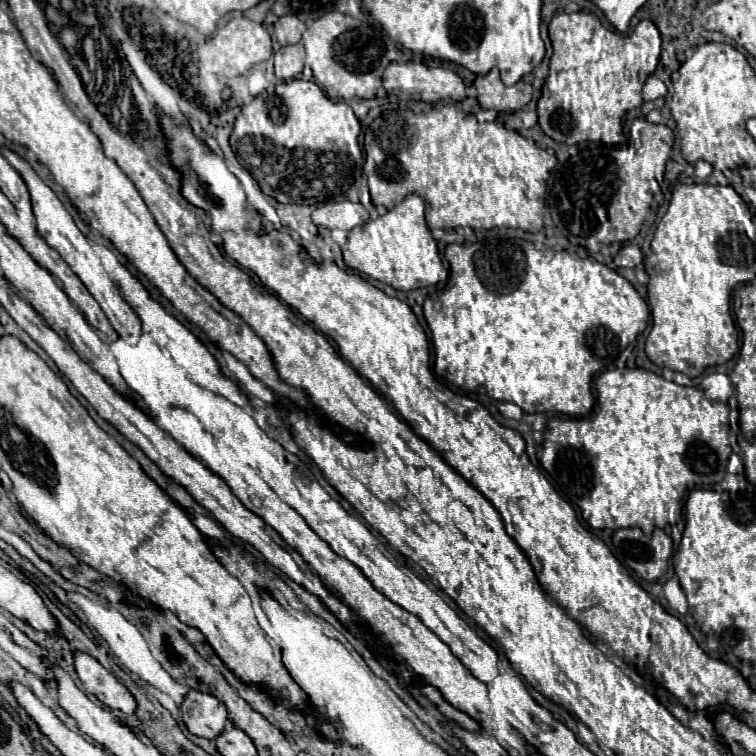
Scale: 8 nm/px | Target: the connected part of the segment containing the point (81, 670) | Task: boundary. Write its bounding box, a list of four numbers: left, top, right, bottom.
[74,652,136,714]

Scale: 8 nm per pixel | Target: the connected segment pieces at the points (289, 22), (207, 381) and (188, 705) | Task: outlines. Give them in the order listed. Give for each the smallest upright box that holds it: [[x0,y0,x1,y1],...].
[[274,16,306,46],[90,240,248,408],[180,690,228,740]]

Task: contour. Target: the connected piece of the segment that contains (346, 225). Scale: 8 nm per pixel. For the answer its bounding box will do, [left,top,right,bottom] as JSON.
[312,200,370,230]

